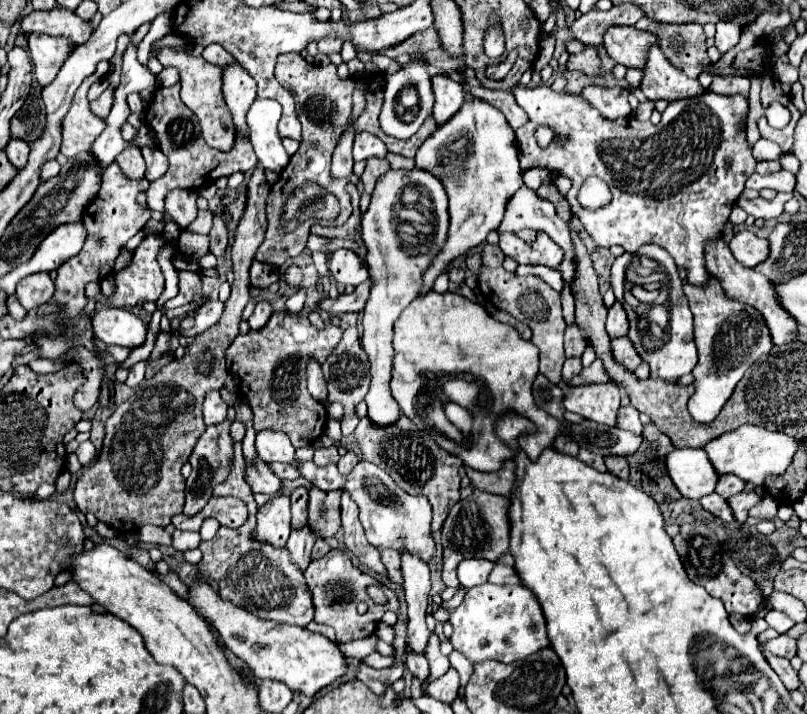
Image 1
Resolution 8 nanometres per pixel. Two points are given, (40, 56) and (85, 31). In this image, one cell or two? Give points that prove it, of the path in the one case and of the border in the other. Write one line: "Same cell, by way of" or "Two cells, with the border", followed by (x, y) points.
Two cells, with the border (30, 33), (36, 32), (41, 34), (48, 34), (51, 36), (68, 36), (68, 39), (71, 39), (74, 42), (74, 45)

